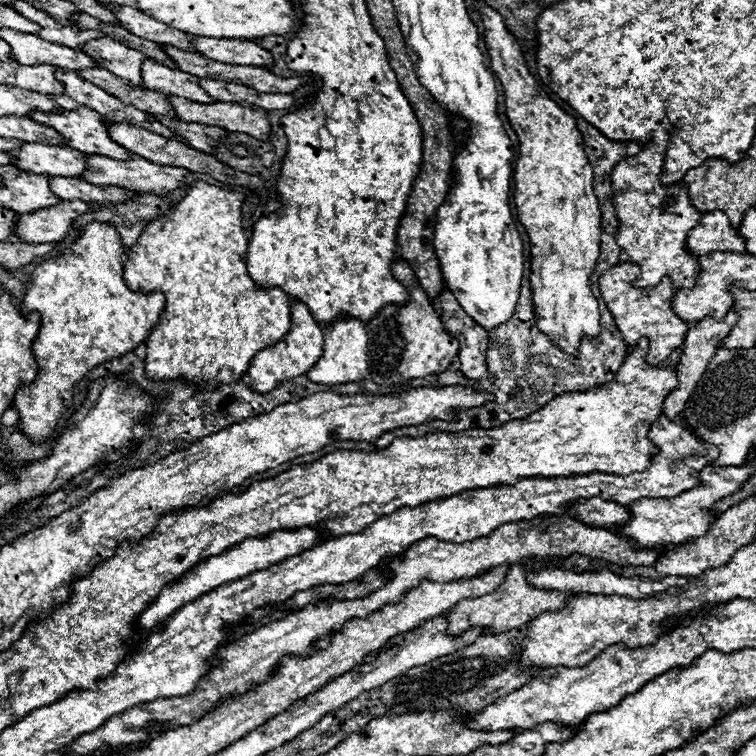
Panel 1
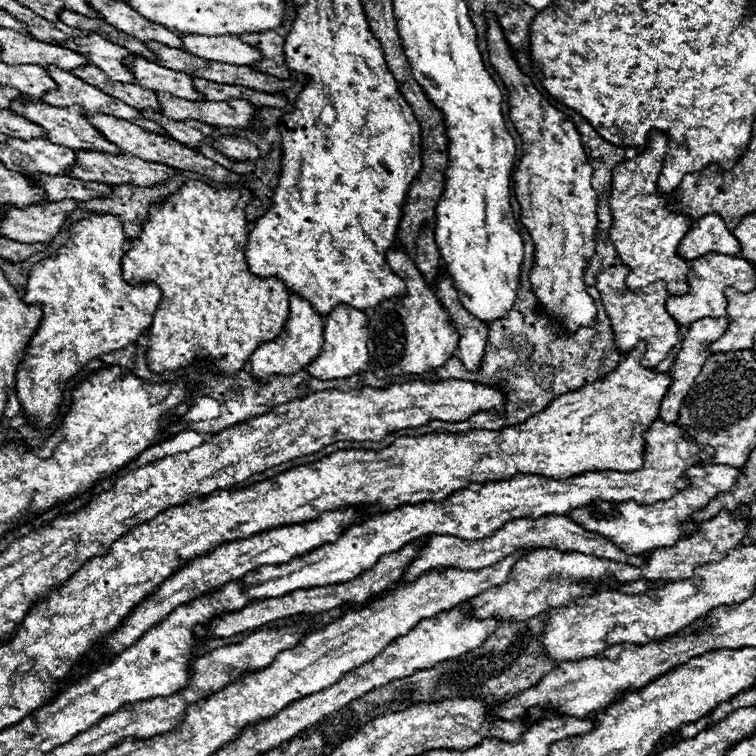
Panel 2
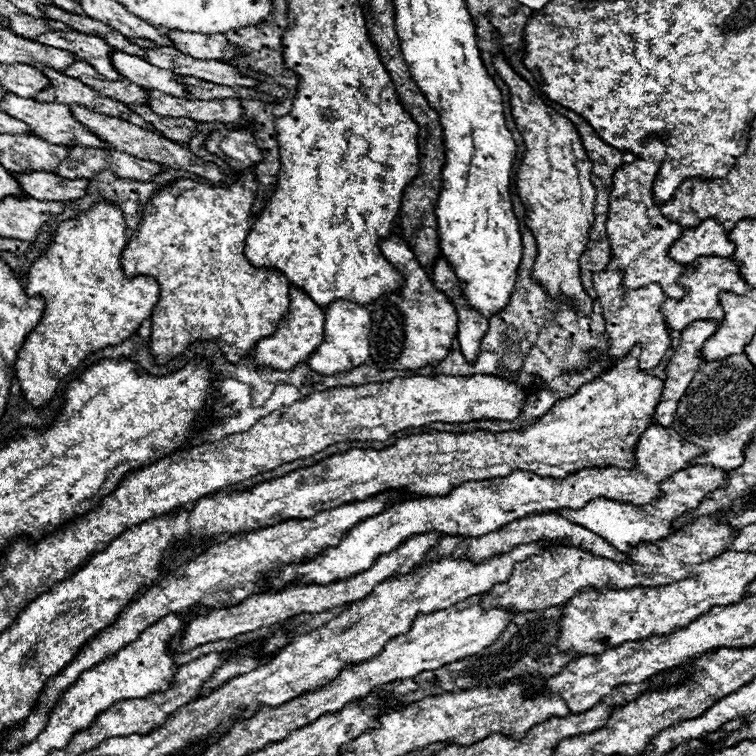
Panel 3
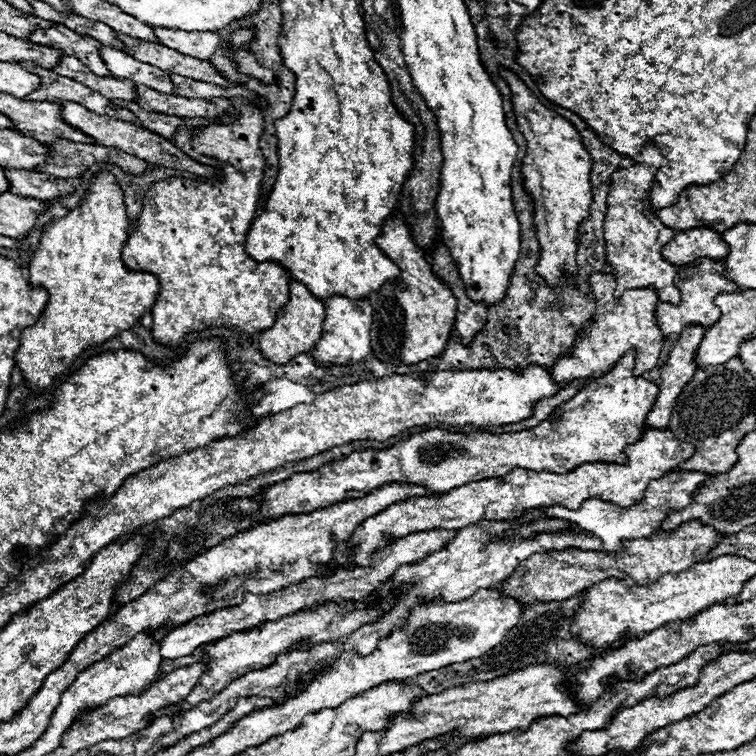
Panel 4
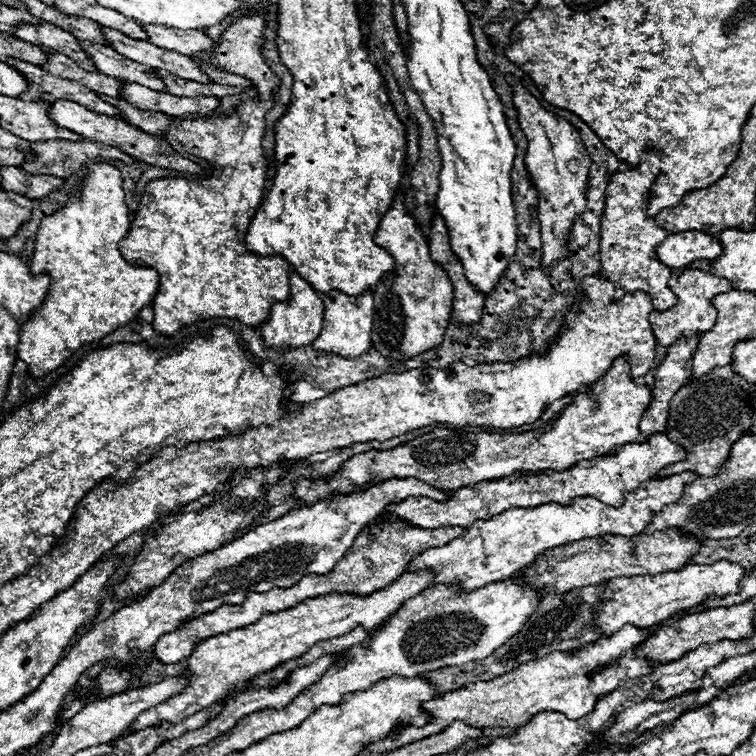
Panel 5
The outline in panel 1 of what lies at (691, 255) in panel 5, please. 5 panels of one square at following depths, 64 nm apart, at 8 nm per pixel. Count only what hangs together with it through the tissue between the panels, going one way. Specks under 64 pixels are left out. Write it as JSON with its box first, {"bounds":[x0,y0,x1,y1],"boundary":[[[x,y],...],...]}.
{"bounds":[686,212,746,256],"boundary":[[[724,212],[702,214],[700,222],[690,230],[686,246],[692,256],[704,256],[710,252],[746,252],[744,240],[740,240],[738,232],[732,230]]]}

